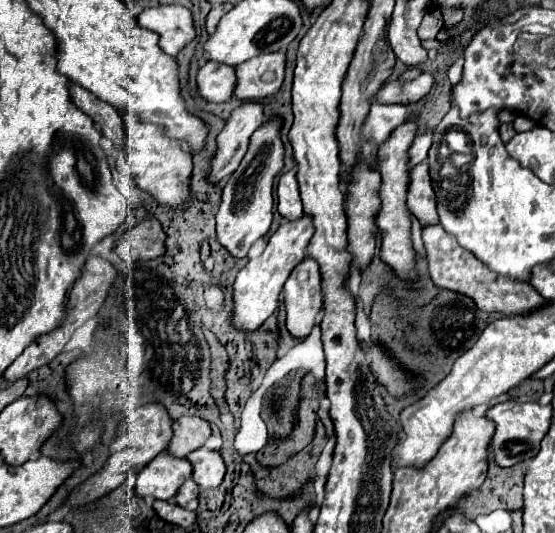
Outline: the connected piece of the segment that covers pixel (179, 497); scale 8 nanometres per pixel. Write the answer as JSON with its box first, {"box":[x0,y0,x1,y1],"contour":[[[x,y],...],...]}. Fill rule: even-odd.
{"box":[175,479,199,507],"contour":[[[187,479],[179,489],[177,489],[177,493],[175,493],[175,503],[177,505],[181,505],[181,507],[185,507],[187,505],[187,501],[191,501],[191,499],[195,499],[199,495],[199,487],[195,485],[195,481],[193,479]]]}

